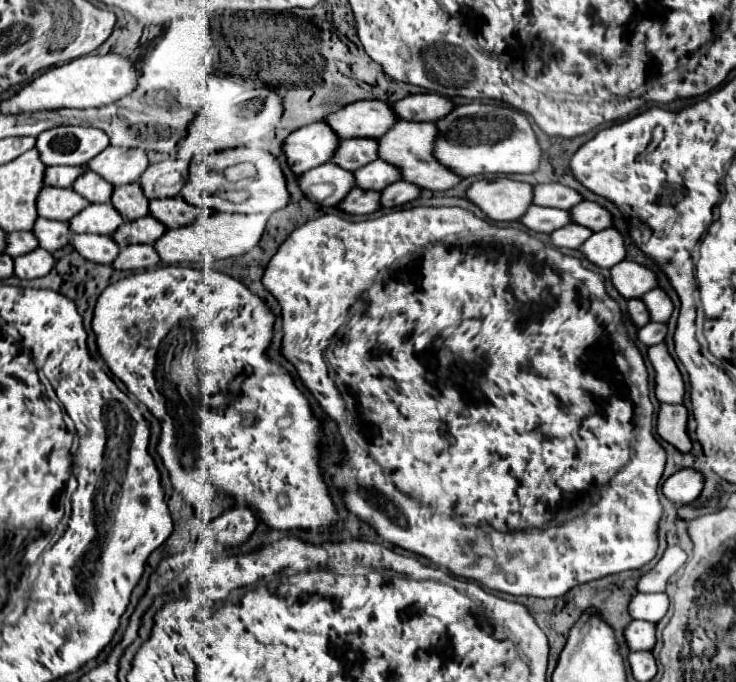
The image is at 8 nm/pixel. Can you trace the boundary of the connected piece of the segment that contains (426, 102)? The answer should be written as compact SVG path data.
M418 93L408 95L396 103L392 103L392 109L398 119L402 121L436 121L448 111L452 111L452 103L446 97L440 97L436 93Z

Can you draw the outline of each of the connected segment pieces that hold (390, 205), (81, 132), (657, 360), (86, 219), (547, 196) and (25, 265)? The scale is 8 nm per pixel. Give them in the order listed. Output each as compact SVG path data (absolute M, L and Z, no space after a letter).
M392 183L390 187L386 187L380 195L380 205L386 207L386 209L394 209L394 207L400 207L408 201L414 201L418 197L420 189L418 187L412 187L410 183Z
M54 127L38 135L36 149L46 167L86 165L94 155L108 147L108 135L92 127Z
M666 343L650 347L648 359L656 371L656 399L660 403L682 403L684 381L676 361L666 349Z
M92 203L82 209L74 219L68 223L72 233L94 233L94 235L112 235L116 227L120 227L124 219L120 213L110 207L110 203Z
M544 183L544 185L534 185L532 191L532 203L540 207L556 207L556 209L570 209L576 203L582 201L582 197L560 183Z
M34 249L26 255L20 255L14 259L14 275L18 279L38 279L48 275L48 271L54 267L54 259L44 249Z

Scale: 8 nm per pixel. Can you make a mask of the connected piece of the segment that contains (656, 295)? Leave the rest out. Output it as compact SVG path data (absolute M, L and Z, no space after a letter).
M656 287L656 289L648 291L646 295L642 295L640 299L642 299L642 303L648 309L650 321L666 323L670 319L670 315L672 315L672 301L670 301L670 297L662 289Z

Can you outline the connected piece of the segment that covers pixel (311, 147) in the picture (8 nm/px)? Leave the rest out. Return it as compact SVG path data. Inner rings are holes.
M318 121L308 127L300 127L282 145L284 157L292 169L292 173L302 175L304 171L318 167L326 163L332 157L332 151L336 151L340 139L336 133L332 133L326 123Z

